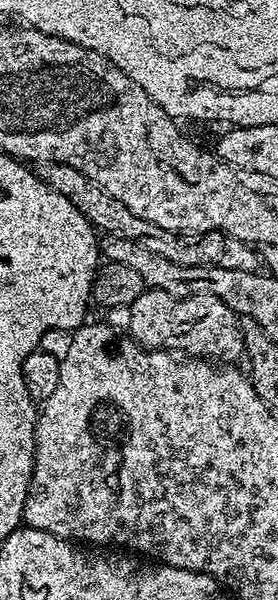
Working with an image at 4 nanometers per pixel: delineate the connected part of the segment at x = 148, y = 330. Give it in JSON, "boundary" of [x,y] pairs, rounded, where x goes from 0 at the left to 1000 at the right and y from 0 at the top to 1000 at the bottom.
{"boundary":[[[529,480],[464,510],[471,513],[471,540],[457,545],[460,562],[496,577],[525,583],[601,583],[647,587],[665,593],[691,593],[727,600],[763,600],[781,607],[838,607],[881,588],[867,533],[827,510],[802,507],[755,490],[705,490],[669,497],[633,497],[583,483]]]}

